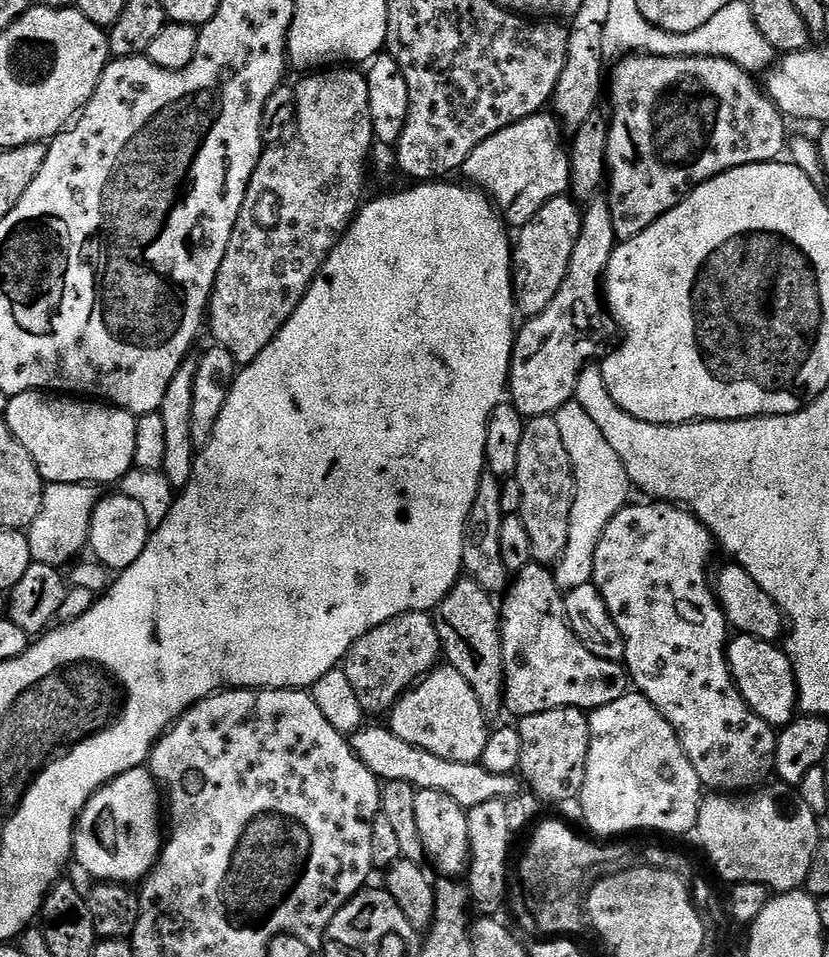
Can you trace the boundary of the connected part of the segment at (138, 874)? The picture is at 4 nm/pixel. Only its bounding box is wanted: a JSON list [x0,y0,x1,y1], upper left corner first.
[72,767,162,885]

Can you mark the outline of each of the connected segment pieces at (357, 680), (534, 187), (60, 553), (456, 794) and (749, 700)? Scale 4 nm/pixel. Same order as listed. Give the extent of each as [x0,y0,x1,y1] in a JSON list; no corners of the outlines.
[[342,612,442,718],[463,112,572,230],[26,483,98,569],[350,723,522,810],[728,634,798,730]]

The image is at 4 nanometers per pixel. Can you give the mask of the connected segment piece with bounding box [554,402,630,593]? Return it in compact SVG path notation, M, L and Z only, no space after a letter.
M573 402L562 406L554 415L558 430L562 430L562 443L570 453L576 479L574 510L570 510L570 542L566 542L562 558L554 565L556 581L560 591L565 593L574 590L574 586L592 583L594 550L598 550L602 530L610 526L610 518L614 518L614 514L618 514L629 503L630 481L626 466L622 466L622 458L614 454L614 446L606 442L606 437L602 430L598 430L594 418L590 418L590 414L586 414L580 404Z

